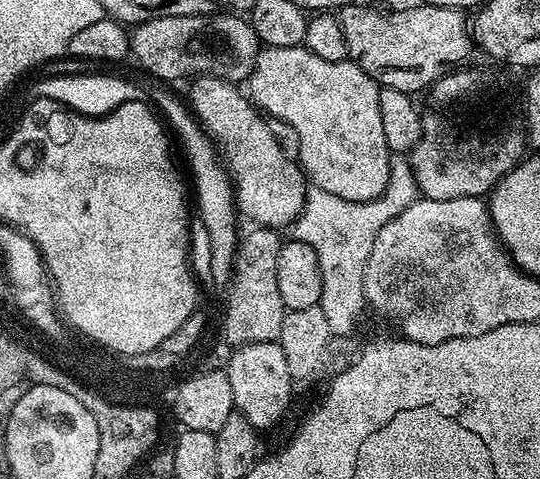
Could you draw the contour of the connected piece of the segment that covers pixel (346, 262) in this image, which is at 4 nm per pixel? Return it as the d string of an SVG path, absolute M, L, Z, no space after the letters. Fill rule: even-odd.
M393 153L391 158L390 178L387 180L386 190L383 194L370 202L356 203L348 202L344 198L339 198L336 194L329 194L326 190L313 185L309 187L304 198L304 204L292 225L292 234L295 239L306 242L313 246L314 252L318 256L319 269L322 275L322 295L319 298L317 307L325 315L325 321L330 327L330 332L334 338L348 335L361 310L365 309L364 284L366 264L370 258L370 251L374 248L374 240L378 236L378 230L382 230L387 222L392 221L403 210L408 209L417 199L419 199L419 188L416 179L412 176L412 165L409 157L405 153Z

